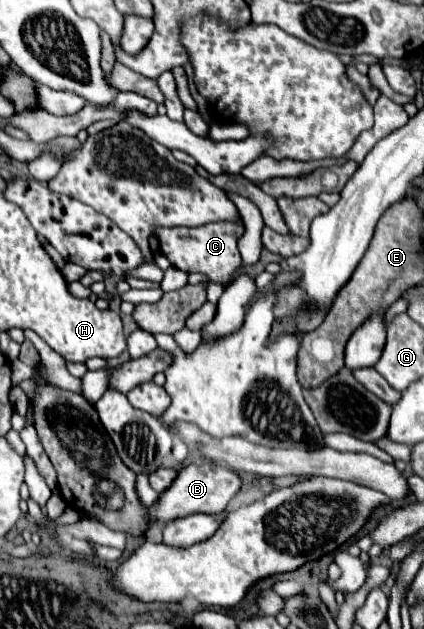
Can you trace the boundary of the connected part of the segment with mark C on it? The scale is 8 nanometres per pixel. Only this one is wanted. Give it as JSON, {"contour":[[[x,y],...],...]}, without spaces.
{"contour":[[[217,221],[205,223],[201,227],[157,227],[153,235],[159,239],[161,253],[169,263],[185,273],[205,273],[213,283],[223,285],[239,267],[241,255],[237,249],[237,239],[245,233],[243,221]]]}

